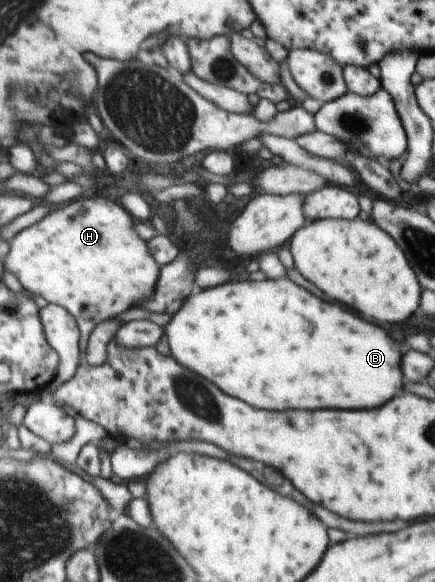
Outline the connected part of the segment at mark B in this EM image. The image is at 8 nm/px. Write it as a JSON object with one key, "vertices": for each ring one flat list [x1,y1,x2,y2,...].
{"vertices":[[286,277,273,279,262,279,259,281,236,280,215,287,208,287,201,291,195,289,186,299,180,310,171,315,171,320,163,328,167,344,170,349,170,357,178,364,184,365,192,372,200,372,206,380,212,380,212,384,220,384,224,392,230,396,236,396,244,400,246,404,252,404,254,408,264,410,288,410,288,408,300,408,300,410,322,410,322,408,336,408,336,410,372,410,394,398,400,390,400,350,394,346,394,340,386,334,386,330,380,330,378,326,358,318,356,314,350,314,342,310,336,304,324,302,316,298,314,294,306,292,304,288,292,284]]}

